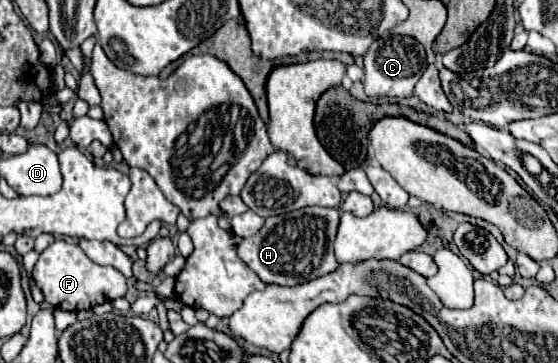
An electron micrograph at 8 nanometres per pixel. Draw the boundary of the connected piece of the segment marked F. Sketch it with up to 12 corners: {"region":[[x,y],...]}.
{"region":[[57,238],[33,280],[45,302],[89,310],[127,294],[119,270]]}

